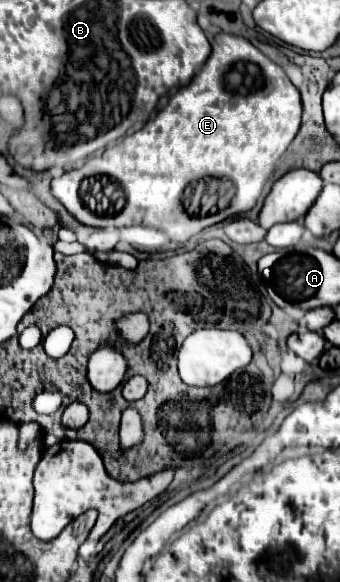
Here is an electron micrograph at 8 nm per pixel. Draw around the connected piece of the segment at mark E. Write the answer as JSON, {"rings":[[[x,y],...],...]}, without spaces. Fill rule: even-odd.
{"rings":[[[218,33],[214,43],[212,43],[212,53],[208,57],[208,61],[204,63],[204,67],[194,75],[194,79],[182,87],[170,101],[168,105],[156,115],[154,121],[148,121],[140,131],[132,133],[132,135],[126,135],[124,141],[120,145],[114,145],[114,147],[108,147],[100,157],[92,157],[88,159],[80,169],[72,169],[72,171],[66,171],[62,177],[54,179],[52,181],[52,195],[66,207],[66,211],[82,225],[90,225],[90,227],[128,227],[128,225],[142,225],[142,227],[152,227],[152,229],[160,229],[168,235],[170,241],[174,243],[184,243],[188,237],[192,237],[194,233],[198,233],[200,229],[204,229],[206,221],[208,225],[214,225],[222,219],[226,219],[230,213],[238,213],[238,211],[248,211],[256,205],[256,201],[260,199],[262,195],[262,189],[264,189],[264,183],[268,181],[268,177],[274,173],[276,169],[276,163],[278,159],[286,153],[288,145],[292,143],[292,139],[296,137],[298,129],[300,129],[300,119],[302,119],[302,101],[300,101],[300,93],[298,89],[292,85],[292,81],[286,77],[286,73],[282,71],[280,65],[276,65],[274,61],[270,61],[260,49],[256,49],[248,39],[244,37],[236,37],[236,35],[228,35],[228,33]],[[204,177],[214,177],[214,179],[230,179],[230,185],[234,187],[234,193],[232,195],[226,195],[226,205],[218,205],[218,209],[214,209],[216,213],[210,213],[210,217],[198,217],[198,229],[192,229],[190,227],[190,219],[188,219],[188,213],[182,205],[182,195],[184,195],[184,189],[186,189],[186,183],[192,183],[192,181],[202,181]]]}

